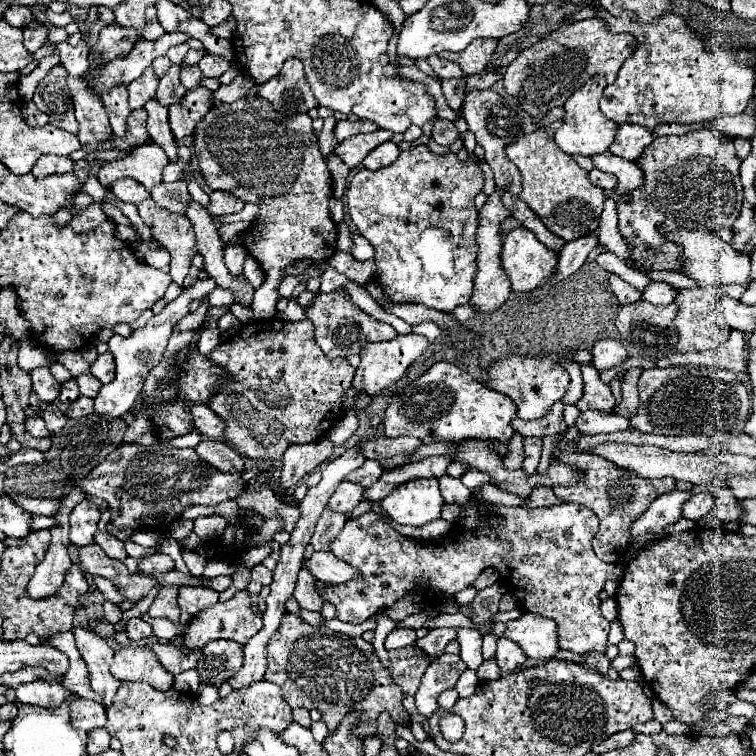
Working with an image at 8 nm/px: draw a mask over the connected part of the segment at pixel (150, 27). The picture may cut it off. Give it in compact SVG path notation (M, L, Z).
M149 6L145 16L147 16L147 18L145 18L145 30L143 30L143 38L145 38L145 40L157 40L159 36L163 36L163 34L165 34L165 30L161 28L161 24L157 24L155 6Z

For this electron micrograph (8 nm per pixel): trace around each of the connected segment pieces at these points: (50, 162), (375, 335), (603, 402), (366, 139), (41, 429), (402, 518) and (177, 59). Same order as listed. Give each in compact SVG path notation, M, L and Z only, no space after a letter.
M49 154L49 156L41 156L35 162L31 174L43 178L43 176L51 176L51 174L65 174L71 170L73 170L73 160L69 156L51 156Z
M319 292L313 298L313 304L305 308L305 316L313 322L315 328L315 340L319 348L329 356L329 358L339 358L339 356L351 356L359 354L361 348L369 342L383 342L383 340L393 340L397 336L395 328L375 320L373 316L365 314L361 308L357 308L347 294L339 292L329 292L323 294Z
M583 364L583 398L577 402L577 408L581 412L585 410L603 410L603 412L613 412L615 408L615 398L611 394L611 388L599 380L599 372L595 370L593 364Z
M377 130L377 132L371 132L371 134L357 134L357 136L341 142L335 148L335 154L347 164L347 168L359 168L363 158L373 148L387 142L391 136L393 136L393 132L389 132L389 130Z
M29 416L29 420L25 422L25 428L31 432L31 436L39 436L39 438L51 436L49 430L45 428L45 422L39 416Z
M411 478L381 500L391 520L409 526L423 526L439 518L443 504L437 478Z
M179 44L179 46L169 48L169 50L167 50L167 56L169 56L169 60L171 60L173 64L181 64L183 58L185 58L185 54L187 54L187 50L189 50L187 44Z

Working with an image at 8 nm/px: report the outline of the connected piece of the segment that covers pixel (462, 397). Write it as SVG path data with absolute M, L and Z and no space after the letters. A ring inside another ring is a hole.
M437 362L389 400L383 426L385 436L415 436L423 444L463 438L491 438L507 444L513 436L511 418L515 418L515 404L509 396L485 388L449 362Z

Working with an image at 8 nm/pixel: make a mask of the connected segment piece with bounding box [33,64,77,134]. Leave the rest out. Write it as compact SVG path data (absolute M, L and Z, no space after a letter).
M61 64L53 66L49 74L39 82L33 102L41 112L49 114L53 126L77 134L77 120L73 114L73 102L65 84L65 76L67 70Z

